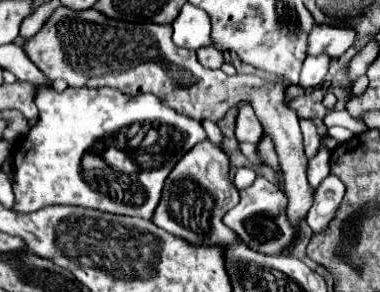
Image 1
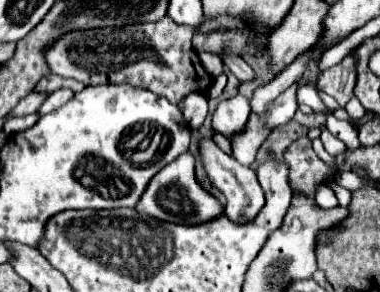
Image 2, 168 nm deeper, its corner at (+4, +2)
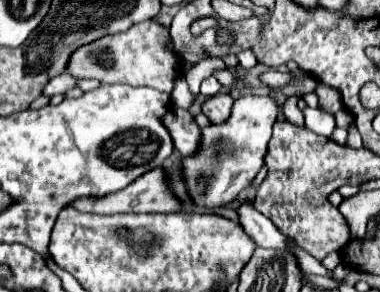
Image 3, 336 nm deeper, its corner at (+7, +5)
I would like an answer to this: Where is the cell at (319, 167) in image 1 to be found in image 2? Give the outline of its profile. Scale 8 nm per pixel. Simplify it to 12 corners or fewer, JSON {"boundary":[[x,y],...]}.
{"boundary":[[325,184],[317,186],[315,202],[321,208],[335,208],[337,198]]}

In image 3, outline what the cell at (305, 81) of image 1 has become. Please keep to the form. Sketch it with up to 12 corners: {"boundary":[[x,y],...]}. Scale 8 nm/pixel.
{"boundary":[[244,95],[182,157],[198,207],[230,205],[264,165],[278,105]]}

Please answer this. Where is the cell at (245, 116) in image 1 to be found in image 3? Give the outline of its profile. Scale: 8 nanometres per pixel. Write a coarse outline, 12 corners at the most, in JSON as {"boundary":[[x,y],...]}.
{"boundary":[[226,93],[208,97],[202,113],[212,123],[222,123],[234,99]]}

